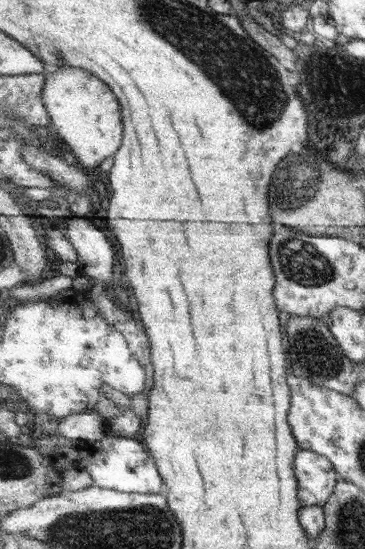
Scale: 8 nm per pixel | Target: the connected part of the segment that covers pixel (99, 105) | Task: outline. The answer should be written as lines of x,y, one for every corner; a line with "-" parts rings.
78,67
53,68
46,76
42,98
53,126
71,149
71,158
81,167
90,168
114,157
123,145
125,127
121,103
110,85

